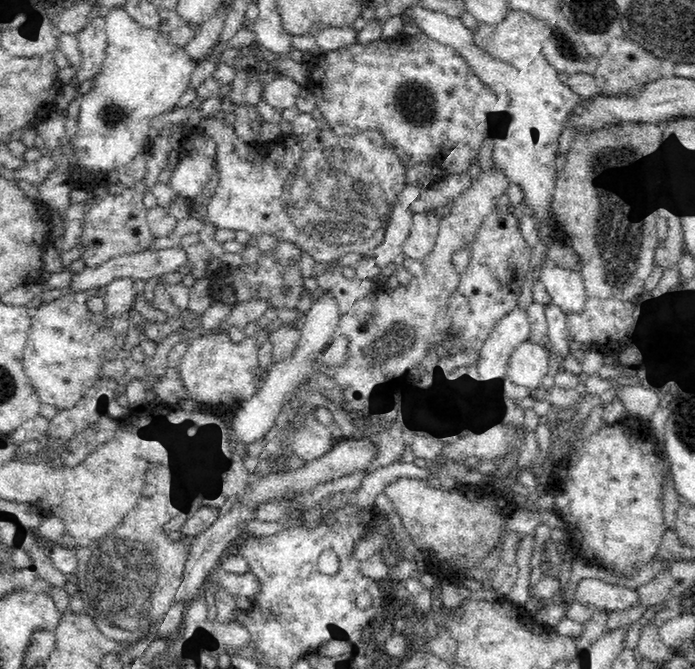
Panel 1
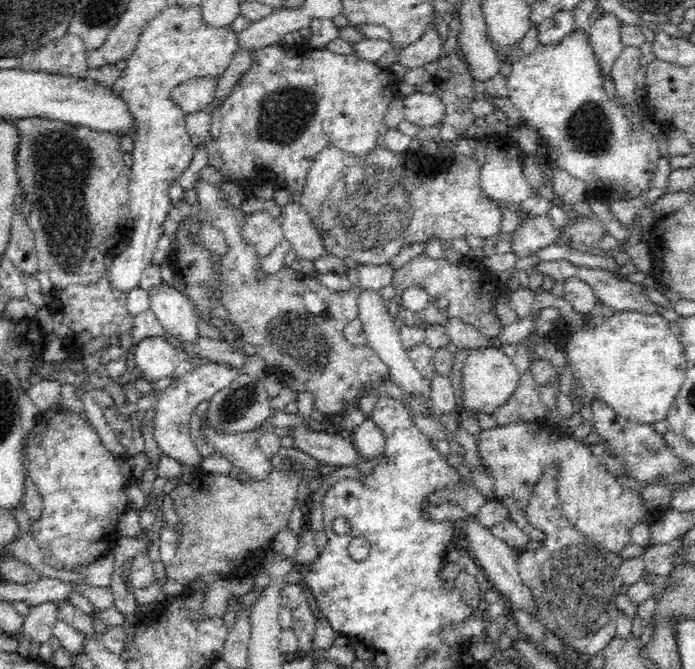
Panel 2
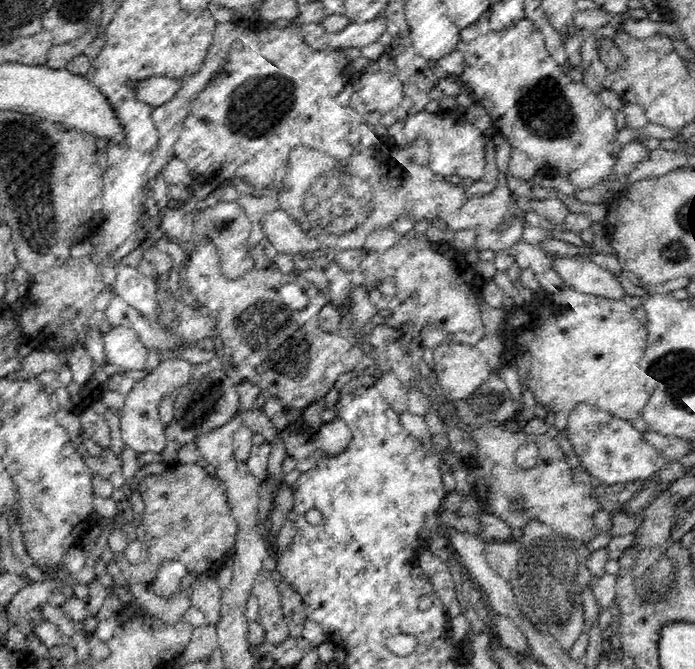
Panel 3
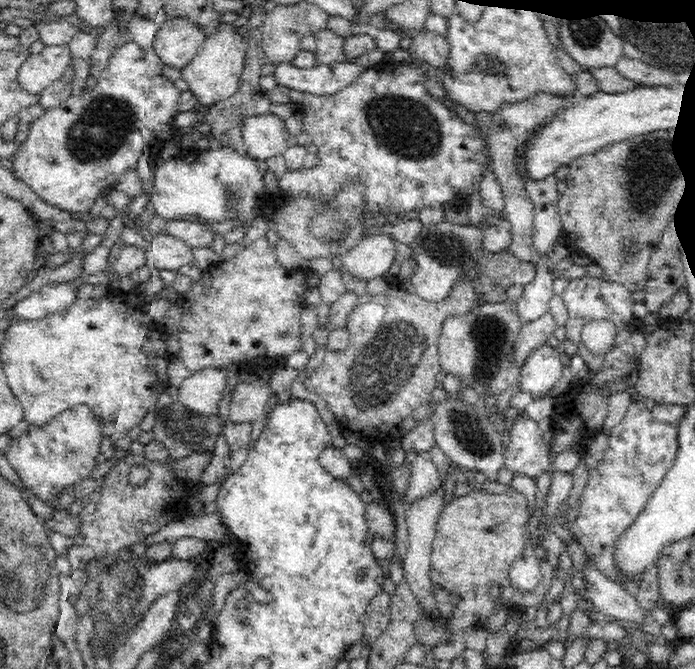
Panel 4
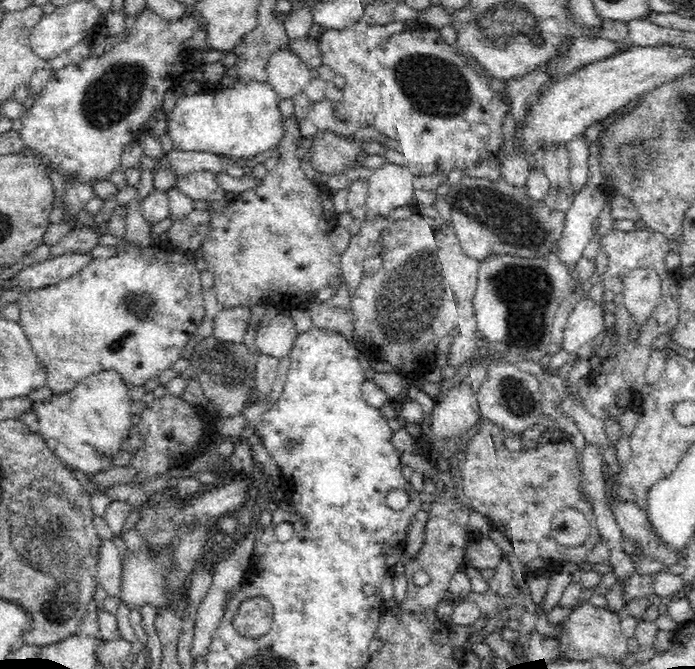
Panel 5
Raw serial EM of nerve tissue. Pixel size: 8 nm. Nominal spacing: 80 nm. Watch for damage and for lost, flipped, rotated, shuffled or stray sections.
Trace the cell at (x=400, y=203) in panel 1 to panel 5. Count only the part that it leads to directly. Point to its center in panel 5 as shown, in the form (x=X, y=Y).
(x=389, y=188)

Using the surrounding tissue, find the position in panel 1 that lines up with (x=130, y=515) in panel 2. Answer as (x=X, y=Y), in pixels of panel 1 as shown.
(x=557, y=525)

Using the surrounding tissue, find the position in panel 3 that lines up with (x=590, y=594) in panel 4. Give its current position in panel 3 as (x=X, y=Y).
(x=74, y=573)

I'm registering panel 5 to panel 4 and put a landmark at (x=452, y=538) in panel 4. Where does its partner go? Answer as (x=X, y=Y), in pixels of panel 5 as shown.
(x=487, y=459)

